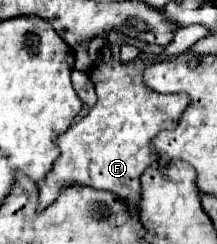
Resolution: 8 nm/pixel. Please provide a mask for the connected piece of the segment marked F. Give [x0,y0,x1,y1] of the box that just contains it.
[37,45,189,217]

